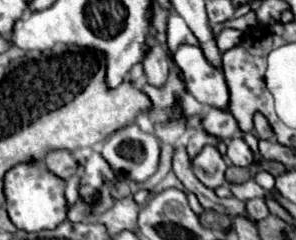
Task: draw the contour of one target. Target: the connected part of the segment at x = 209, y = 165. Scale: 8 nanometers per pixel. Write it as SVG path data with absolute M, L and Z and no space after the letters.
M209 144L203 146L203 150L193 158L195 176L201 180L201 184L205 184L211 190L225 184L225 170L227 170L227 166L225 166L219 150Z

